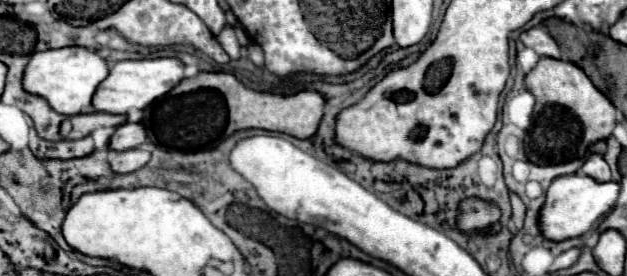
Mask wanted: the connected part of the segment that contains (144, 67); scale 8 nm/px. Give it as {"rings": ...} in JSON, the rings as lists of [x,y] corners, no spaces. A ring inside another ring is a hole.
{"rings":[[[157,58],[157,60],[123,60],[111,66],[107,80],[95,90],[95,100],[91,100],[93,110],[107,114],[127,114],[129,110],[147,108],[153,100],[167,94],[183,80],[183,64],[177,58]]]}

